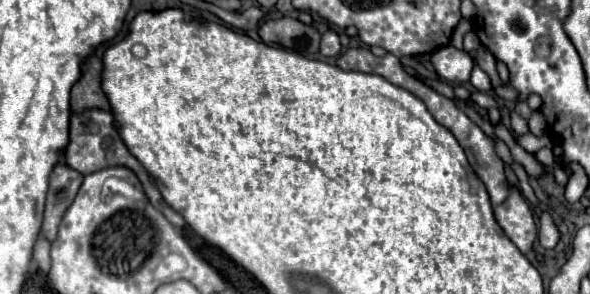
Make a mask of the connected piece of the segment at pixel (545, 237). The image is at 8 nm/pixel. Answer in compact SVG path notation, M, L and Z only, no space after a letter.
M543 213L541 217L541 227L539 227L539 243L543 249L553 249L559 241L559 231L555 227L555 223L551 221L549 213Z

